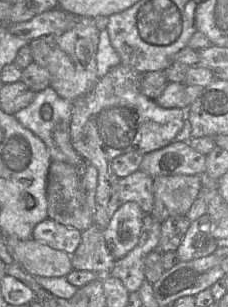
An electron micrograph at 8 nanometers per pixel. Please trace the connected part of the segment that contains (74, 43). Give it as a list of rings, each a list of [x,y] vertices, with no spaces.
[[[82,17],[74,28],[63,34],[47,35],[29,42],[33,62],[48,71],[50,86],[61,98],[73,102],[96,85],[99,80],[96,64],[99,35],[95,19]]]

